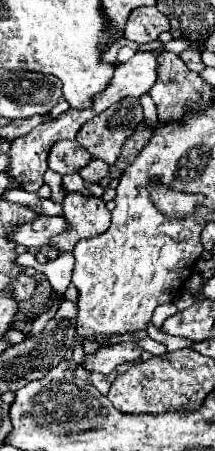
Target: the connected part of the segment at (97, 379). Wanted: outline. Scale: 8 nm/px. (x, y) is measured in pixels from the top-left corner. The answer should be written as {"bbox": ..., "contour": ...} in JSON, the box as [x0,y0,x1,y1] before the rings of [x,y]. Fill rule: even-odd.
{"bbox":[91,372,111,394],"contour":[[[91,372],[91,384],[93,384],[101,394],[107,394],[107,392],[109,392],[109,386],[111,386],[111,380],[109,380],[107,374]]]}

